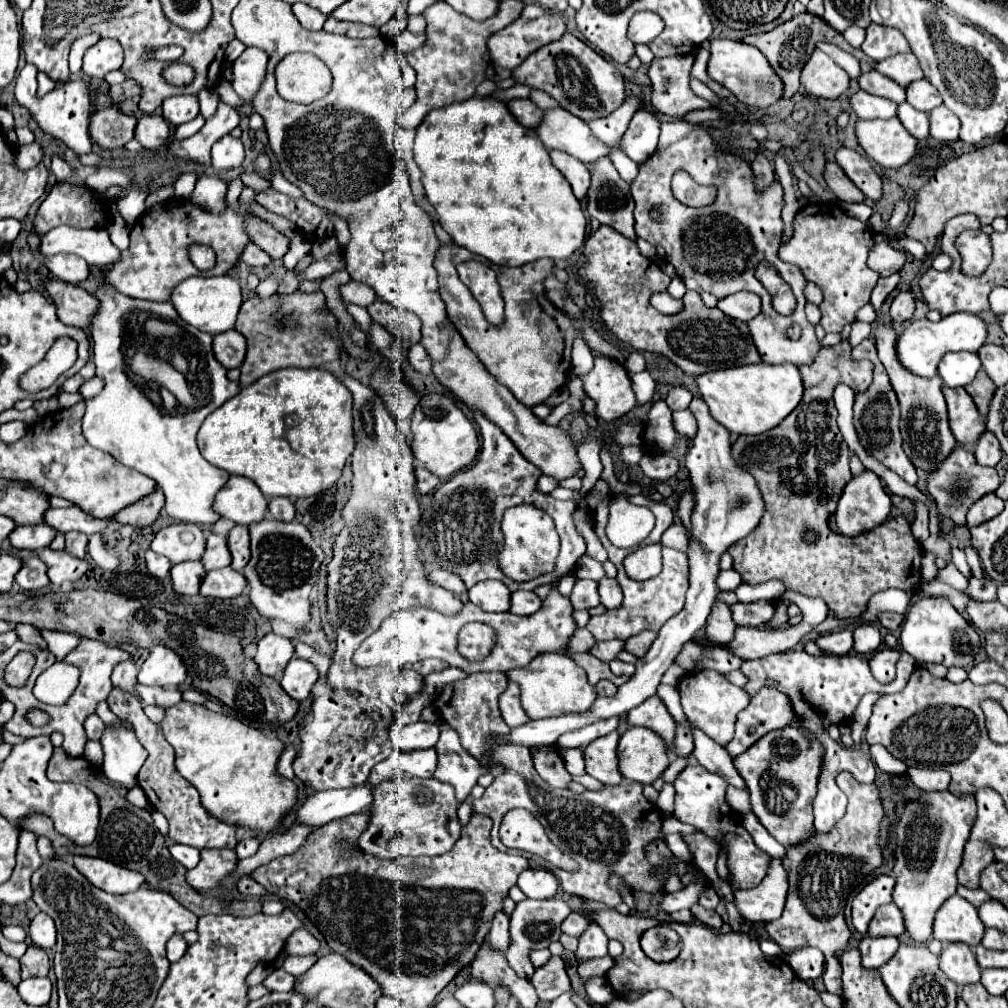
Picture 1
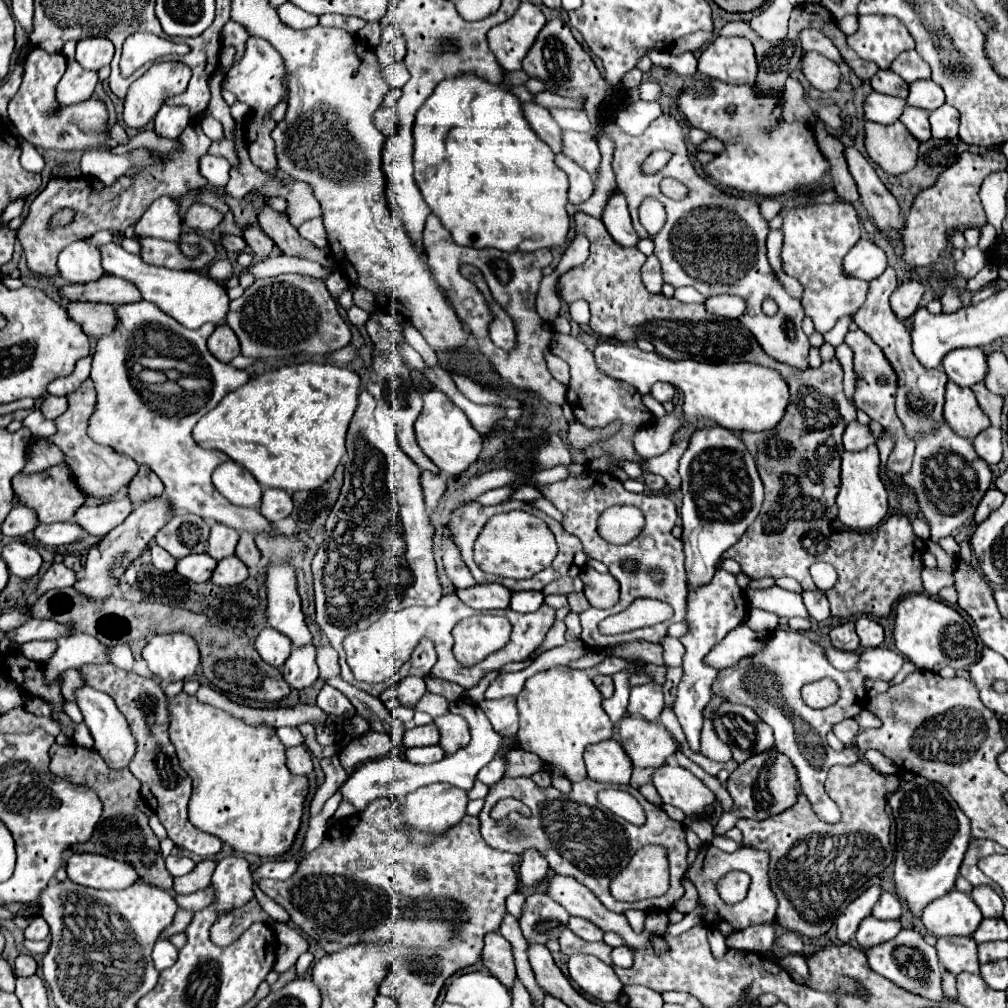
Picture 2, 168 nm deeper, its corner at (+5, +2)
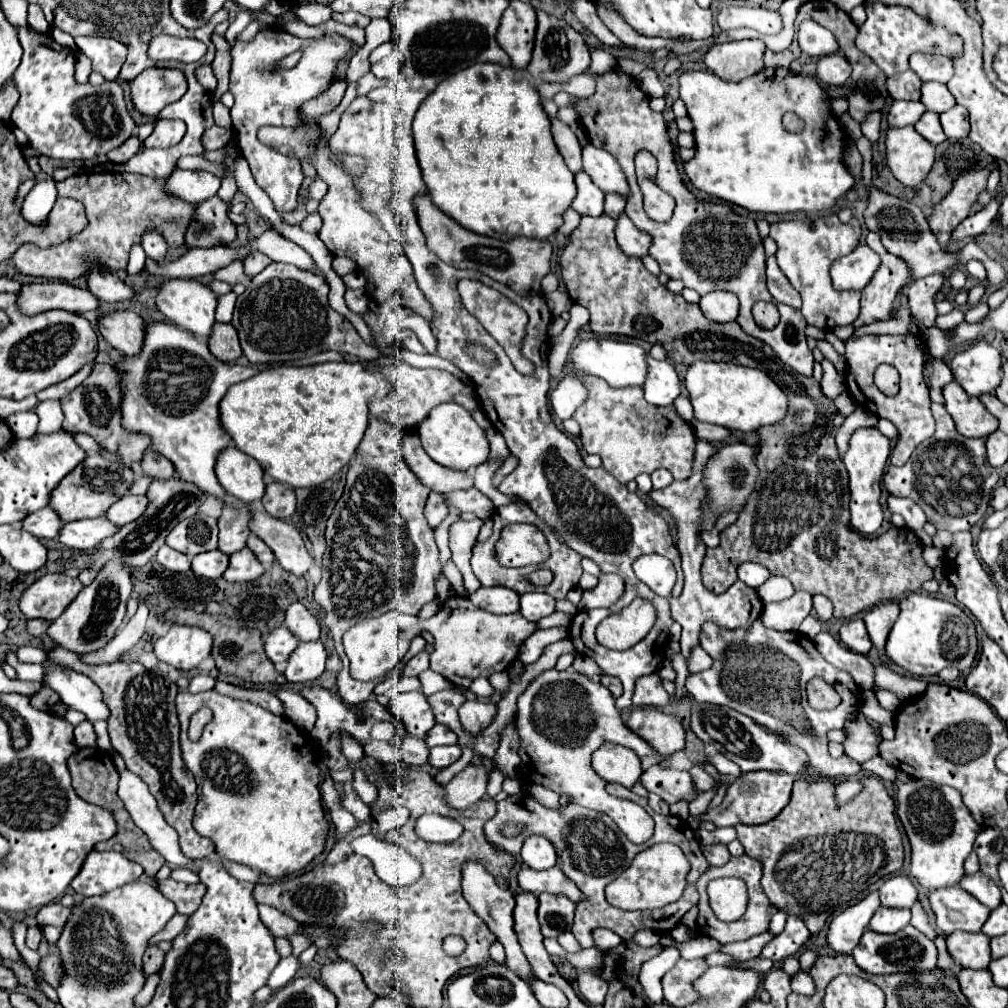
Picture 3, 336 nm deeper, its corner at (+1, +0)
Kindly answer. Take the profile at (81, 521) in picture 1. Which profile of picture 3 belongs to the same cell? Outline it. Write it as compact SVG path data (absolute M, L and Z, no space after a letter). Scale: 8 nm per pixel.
M126 494L124 498L120 498L120 502L116 502L116 506L110 506L106 518L110 522L116 522L118 526L124 526L124 524L134 522L136 518L140 518L146 508L148 508L148 498L146 496Z

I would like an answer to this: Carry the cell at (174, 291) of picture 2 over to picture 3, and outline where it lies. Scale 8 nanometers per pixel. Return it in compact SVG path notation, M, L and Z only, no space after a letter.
M166 280L156 296L158 310L194 336L210 336L218 296L196 280Z

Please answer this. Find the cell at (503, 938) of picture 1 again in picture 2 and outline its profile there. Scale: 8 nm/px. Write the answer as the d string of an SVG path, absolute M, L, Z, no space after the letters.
M490 932L484 938L484 950L482 950L482 964L490 970L492 976L496 976L508 990L512 988L512 982L516 978L516 966L514 966L514 954L512 944L500 934Z

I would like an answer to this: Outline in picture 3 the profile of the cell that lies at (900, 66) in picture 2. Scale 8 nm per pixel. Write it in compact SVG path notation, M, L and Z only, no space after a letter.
M914 54L910 58L910 68L920 78L952 78L954 74L952 58L938 54Z

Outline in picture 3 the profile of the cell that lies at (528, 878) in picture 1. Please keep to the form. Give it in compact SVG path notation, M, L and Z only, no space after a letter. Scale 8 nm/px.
M528 836L524 840L520 856L524 864L534 870L548 870L556 864L554 844L546 836Z

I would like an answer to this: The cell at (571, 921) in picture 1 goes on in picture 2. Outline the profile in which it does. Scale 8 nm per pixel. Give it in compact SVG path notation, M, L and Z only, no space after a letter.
M570 916L568 928L570 928L576 936L580 936L580 938L584 938L584 940L602 940L602 936L604 936L592 922L588 922L588 920L584 920L584 918L576 918L576 916Z

